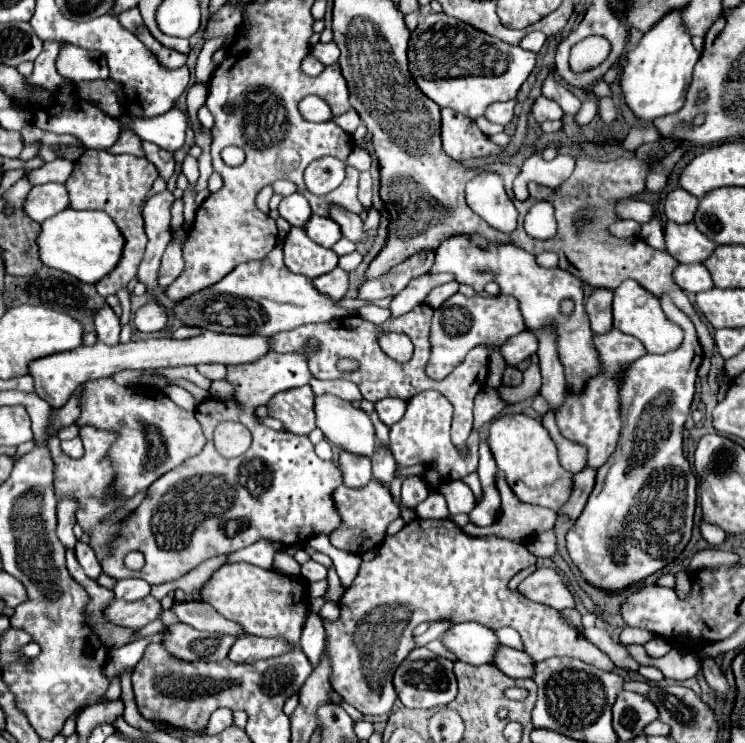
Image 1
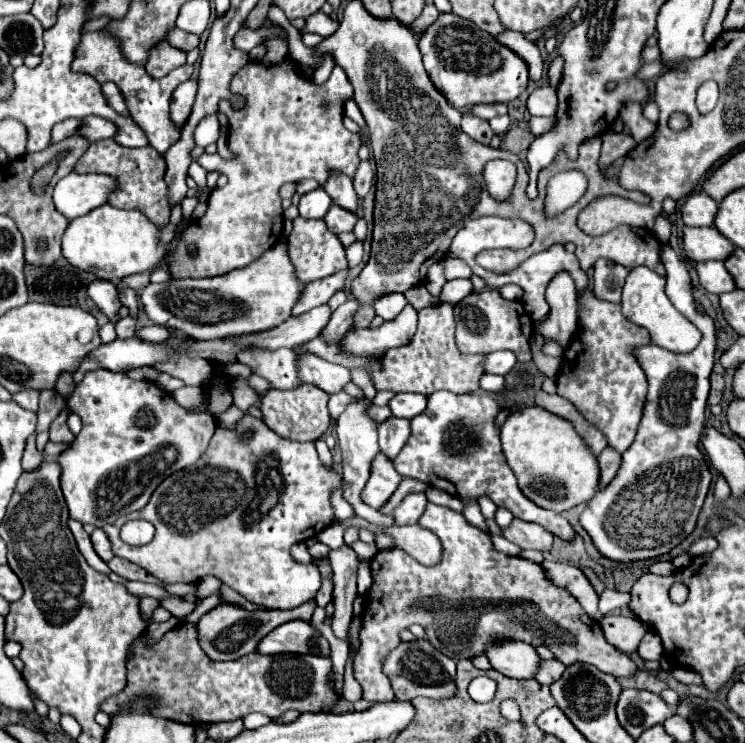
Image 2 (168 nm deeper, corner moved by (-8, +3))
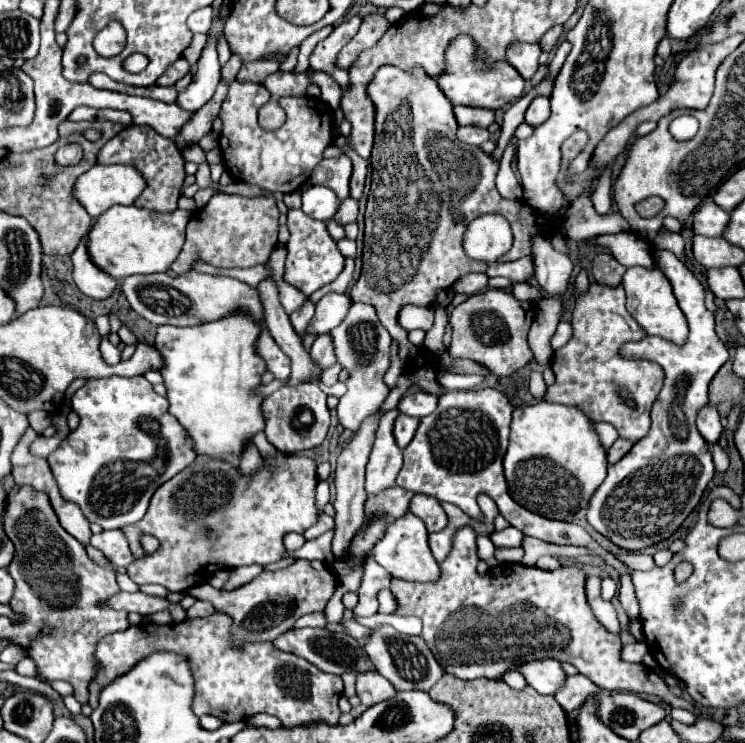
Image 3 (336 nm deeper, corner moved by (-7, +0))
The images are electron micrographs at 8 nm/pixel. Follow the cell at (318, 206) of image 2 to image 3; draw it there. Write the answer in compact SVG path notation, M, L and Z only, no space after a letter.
M311 186L303 192L301 210L315 220L321 220L321 222L331 220L333 214L337 212L337 206L339 206L339 198L325 186Z

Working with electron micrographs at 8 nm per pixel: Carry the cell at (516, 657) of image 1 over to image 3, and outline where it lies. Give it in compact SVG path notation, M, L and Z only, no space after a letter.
M581 674L567 676L567 682L563 682L563 690L559 694L553 694L559 706L569 714L571 710L579 708L591 694L599 694L601 688L597 688L591 680L587 680Z

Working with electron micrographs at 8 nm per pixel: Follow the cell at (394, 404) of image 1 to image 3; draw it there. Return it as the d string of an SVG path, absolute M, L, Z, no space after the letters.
M409 390L401 400L399 400L399 406L397 410L401 414L407 414L407 416L415 416L415 418L423 418L423 416L429 416L437 406L437 396L433 394L427 394L423 390Z

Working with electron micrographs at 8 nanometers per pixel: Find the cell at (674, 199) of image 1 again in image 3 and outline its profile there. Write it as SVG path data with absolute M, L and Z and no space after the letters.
M703 202L693 212L693 232L703 236L721 236L729 222L729 212L721 210L715 202Z

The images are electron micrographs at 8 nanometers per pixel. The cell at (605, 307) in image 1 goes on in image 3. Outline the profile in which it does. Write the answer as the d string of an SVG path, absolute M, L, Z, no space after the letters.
M599 254L599 256L595 256L593 268L591 268L595 282L611 286L611 288L615 288L615 286L621 284L621 278L623 278L625 270L627 268L621 266L611 254Z

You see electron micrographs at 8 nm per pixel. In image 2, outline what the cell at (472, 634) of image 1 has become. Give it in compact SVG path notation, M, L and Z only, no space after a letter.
M492 643L486 657L496 671L514 679L534 679L542 661L536 649L526 643Z

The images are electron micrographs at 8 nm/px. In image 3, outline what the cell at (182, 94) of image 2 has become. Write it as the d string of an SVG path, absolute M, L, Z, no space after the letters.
M219 16L213 20L213 26L209 30L207 46L197 62L197 72L193 74L191 84L179 92L177 106L183 110L199 110L205 100L209 100L217 88L217 82L221 78L221 64L217 60L217 36L223 30L223 22Z

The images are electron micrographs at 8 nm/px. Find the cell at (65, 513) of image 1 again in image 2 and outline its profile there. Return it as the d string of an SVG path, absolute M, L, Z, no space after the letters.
M98 369L88 371L84 381L74 389L68 399L72 413L80 415L82 431L74 437L70 447L60 453L60 485L72 519L104 527L120 515L142 509L154 489L172 473L196 463L206 451L210 437L216 431L216 421L206 413L190 413L180 407L170 393L154 381L134 381L122 373Z

